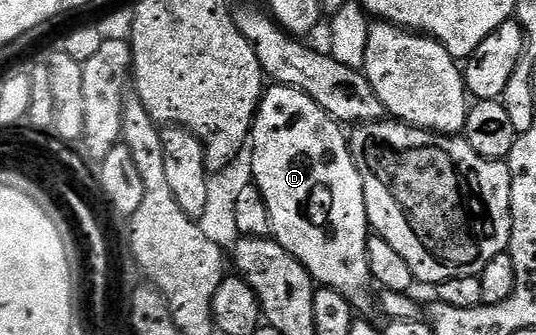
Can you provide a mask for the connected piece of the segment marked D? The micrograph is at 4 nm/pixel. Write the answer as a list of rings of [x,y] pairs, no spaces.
[[[274,84],[263,91],[262,99],[258,102],[248,137],[248,156],[249,152],[250,168],[254,171],[252,184],[260,190],[268,206],[273,239],[284,246],[288,254],[295,256],[321,287],[331,288],[346,297],[355,313],[366,314],[362,312],[370,312],[373,308],[375,311],[376,296],[370,293],[372,277],[366,257],[368,225],[364,190],[352,162],[348,136],[343,125],[333,120],[323,108],[316,106],[316,102],[308,98],[308,94],[295,88],[285,88],[282,84]]]

